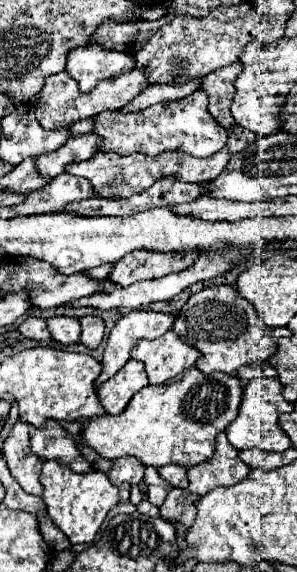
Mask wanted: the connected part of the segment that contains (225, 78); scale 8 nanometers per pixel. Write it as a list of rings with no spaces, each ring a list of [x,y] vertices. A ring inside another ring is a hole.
[[[233,62],[225,68],[219,68],[211,74],[207,74],[203,78],[201,88],[207,92],[209,96],[209,112],[215,116],[215,120],[225,126],[231,128],[235,126],[235,120],[231,118],[231,104],[233,104],[233,96],[235,96],[235,86],[233,80],[237,80],[237,76],[241,74],[241,62]]]

